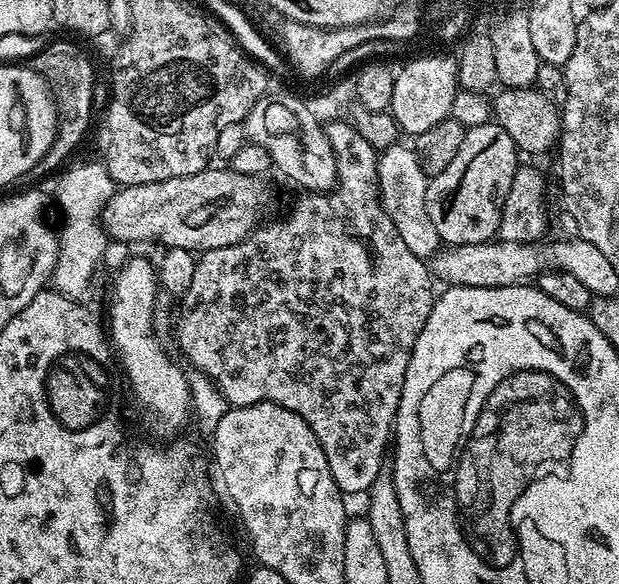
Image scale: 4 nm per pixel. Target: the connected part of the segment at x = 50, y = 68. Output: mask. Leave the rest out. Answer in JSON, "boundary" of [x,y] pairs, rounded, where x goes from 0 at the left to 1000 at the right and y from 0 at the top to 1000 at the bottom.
{"boundary":[[[115,70],[79,72],[55,92],[47,115],[74,135],[89,158],[90,187],[95,192],[94,224],[87,245],[66,274],[48,289],[45,305],[63,307],[89,289],[97,291],[108,277],[111,265],[129,248],[145,211],[150,190],[150,149],[153,122],[142,94]]]}

